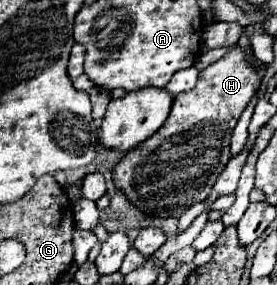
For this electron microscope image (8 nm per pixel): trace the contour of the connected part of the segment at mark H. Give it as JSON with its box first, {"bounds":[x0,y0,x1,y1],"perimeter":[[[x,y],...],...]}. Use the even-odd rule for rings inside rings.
{"bounds":[114,45,260,217],"perimeter":[[[236,45],[220,61],[206,67],[194,89],[172,101],[172,111],[148,141],[128,151],[114,167],[114,185],[144,215],[182,217],[194,203],[204,201],[230,159],[232,131],[256,95],[260,73]]]}

